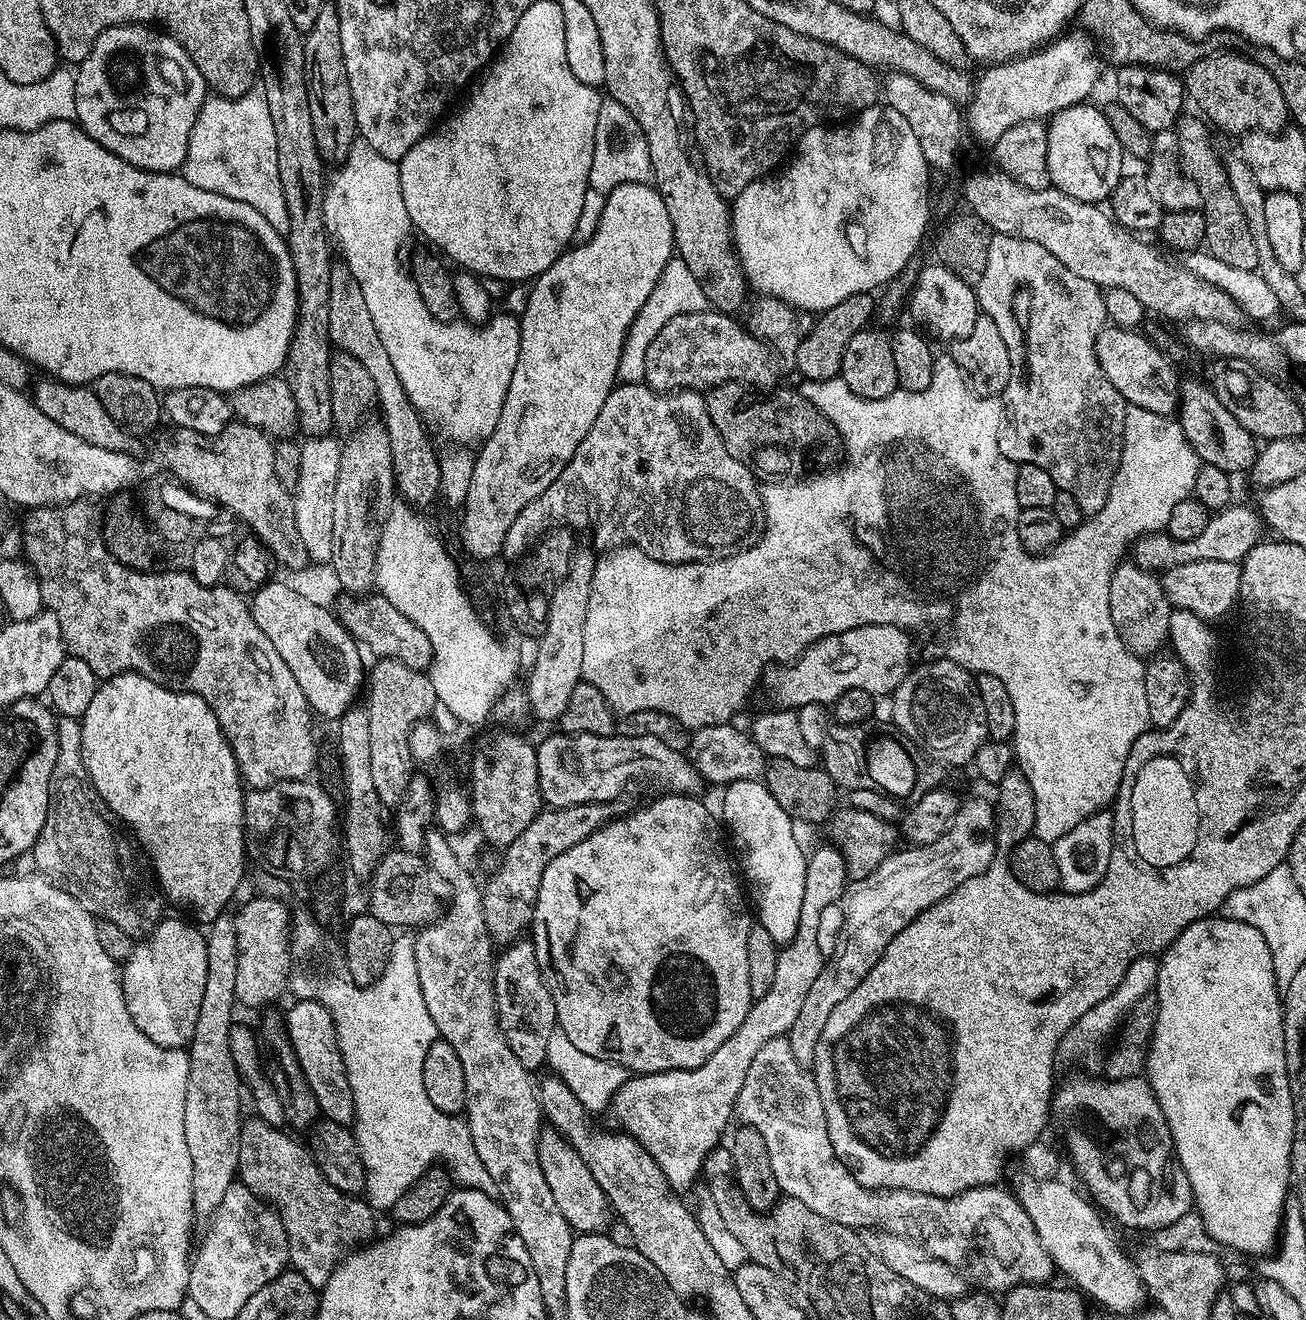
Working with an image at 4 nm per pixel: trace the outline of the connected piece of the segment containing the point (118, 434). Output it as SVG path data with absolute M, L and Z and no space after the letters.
M40 378L40 380L31 389L30 398L46 414L46 418L51 418L53 422L58 422L62 430L70 430L70 434L78 434L82 442L90 442L94 446L102 446L104 450L114 450L115 452L131 453L133 437L125 432L110 414L106 414L106 408L102 402L98 402L98 394L95 387L82 384L67 384L61 380L51 378Z

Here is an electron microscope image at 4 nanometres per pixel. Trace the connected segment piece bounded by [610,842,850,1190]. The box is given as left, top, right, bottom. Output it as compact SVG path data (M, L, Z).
M825 842L821 848L816 848L807 853L808 865L806 866L806 890L802 894L802 915L798 917L798 930L794 930L794 938L780 948L778 954L778 967L774 970L774 982L767 994L754 1001L742 1026L706 1058L706 1062L697 1068L686 1070L670 1070L669 1072L646 1072L633 1075L614 1094L610 1105L610 1113L616 1119L615 1127L625 1136L633 1136L640 1145L648 1151L658 1162L662 1174L670 1182L673 1190L688 1188L703 1173L706 1154L714 1150L720 1143L720 1135L728 1128L728 1119L733 1119L736 1099L746 1082L746 1070L754 1060L758 1050L778 1036L787 1037L794 1021L798 1019L798 1010L802 1010L802 1002L806 994L810 994L810 986L814 986L814 978L822 974L826 963L826 948L820 945L820 923L824 920L824 911L831 904L839 905L844 899L844 893L850 883L844 855L839 848Z

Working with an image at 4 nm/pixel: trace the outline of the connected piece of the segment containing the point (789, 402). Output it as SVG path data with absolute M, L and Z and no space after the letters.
M733 382L716 385L706 396L710 422L714 422L726 450L730 450L730 454L734 454L738 462L752 469L753 473L760 478L763 476L768 476L764 478L784 478L787 477L784 476L787 472L803 473L805 471L803 468L807 464L822 459L827 448L832 448L835 444L837 447L838 444L836 427L809 400L802 398L800 391L792 389L791 392L788 388L782 388L761 394L759 391L749 390L745 385Z

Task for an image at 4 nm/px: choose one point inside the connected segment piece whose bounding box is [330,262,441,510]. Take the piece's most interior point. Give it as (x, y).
(417, 468)

